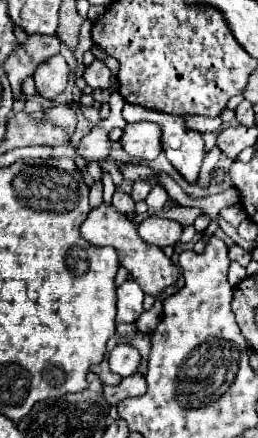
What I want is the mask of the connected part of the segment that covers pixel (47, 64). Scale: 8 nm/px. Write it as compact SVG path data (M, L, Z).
M62 55L50 57L42 65L38 65L38 69L34 71L34 81L36 81L38 93L46 99L58 97L66 89L68 75L70 75L70 67L68 67L66 59Z

